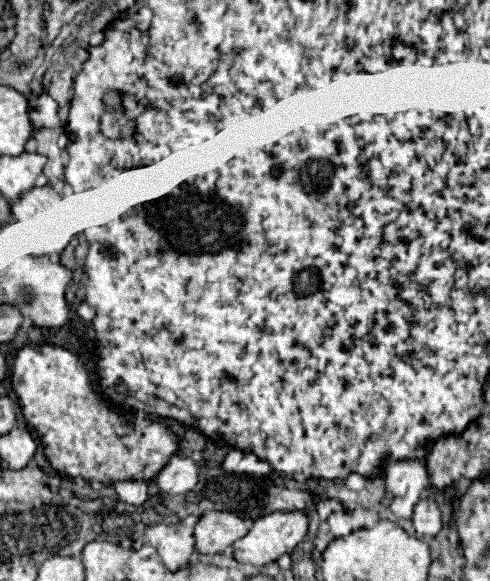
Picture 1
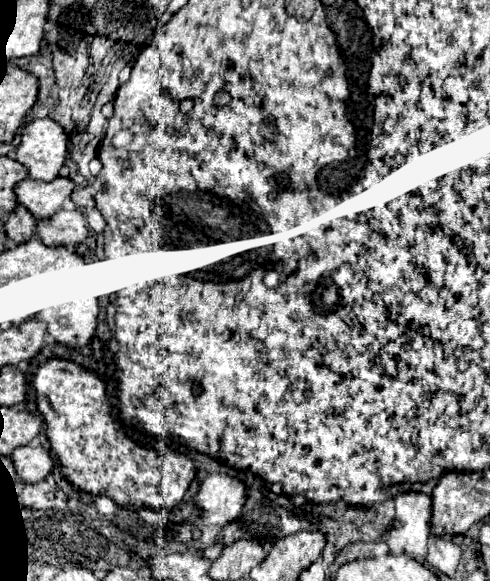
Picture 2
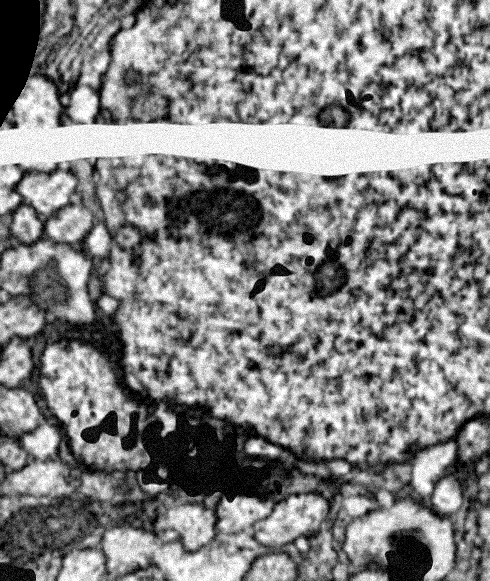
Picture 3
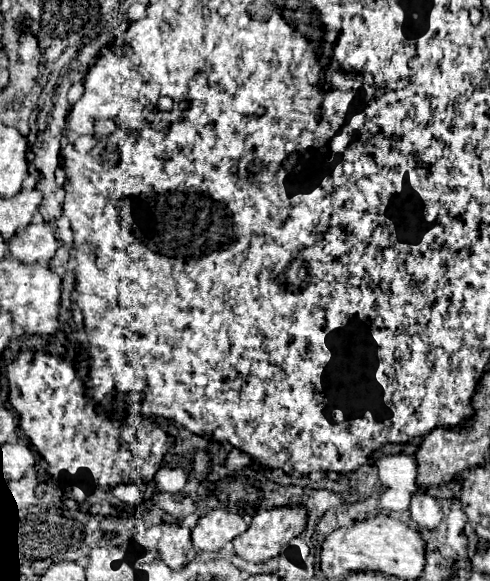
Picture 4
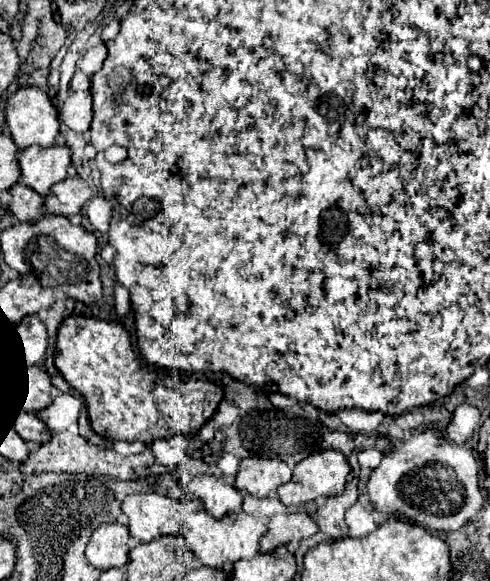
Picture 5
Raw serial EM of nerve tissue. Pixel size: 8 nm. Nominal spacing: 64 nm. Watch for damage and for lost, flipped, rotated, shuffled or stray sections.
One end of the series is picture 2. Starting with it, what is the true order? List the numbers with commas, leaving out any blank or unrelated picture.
2, 4, 1, 3, 5

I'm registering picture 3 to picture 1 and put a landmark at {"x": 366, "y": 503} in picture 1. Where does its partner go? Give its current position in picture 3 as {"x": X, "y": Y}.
{"x": 386, "y": 487}

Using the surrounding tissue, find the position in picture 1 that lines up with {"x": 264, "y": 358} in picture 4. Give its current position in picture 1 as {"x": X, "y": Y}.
{"x": 269, "y": 357}

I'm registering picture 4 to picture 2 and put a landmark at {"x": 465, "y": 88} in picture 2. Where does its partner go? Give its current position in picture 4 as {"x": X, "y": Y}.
{"x": 424, "y": 69}

